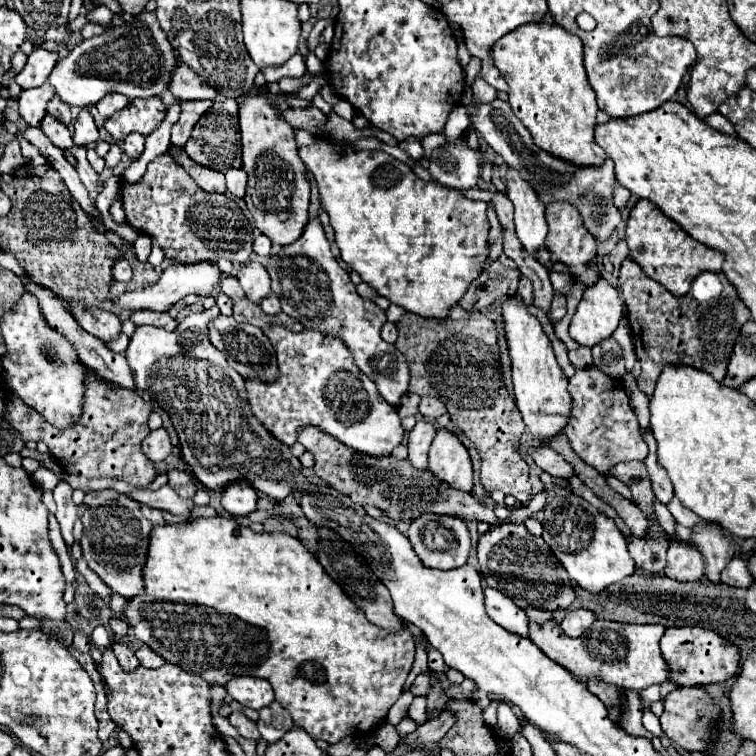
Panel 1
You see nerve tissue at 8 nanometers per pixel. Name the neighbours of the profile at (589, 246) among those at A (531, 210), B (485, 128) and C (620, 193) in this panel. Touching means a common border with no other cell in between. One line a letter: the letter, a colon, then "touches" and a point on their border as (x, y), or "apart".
A: touches (547, 225)
B: touches (579, 217)
C: apart

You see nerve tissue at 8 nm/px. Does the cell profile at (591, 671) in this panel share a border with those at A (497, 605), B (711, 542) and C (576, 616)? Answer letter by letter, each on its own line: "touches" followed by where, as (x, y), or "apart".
A: touches (529, 628)
B: apart
C: touches (573, 636)

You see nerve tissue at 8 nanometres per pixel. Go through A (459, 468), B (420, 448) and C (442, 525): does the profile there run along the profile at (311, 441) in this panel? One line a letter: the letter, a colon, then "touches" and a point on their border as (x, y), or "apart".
A: touches (446, 482)
B: touches (414, 466)
C: touches (438, 514)

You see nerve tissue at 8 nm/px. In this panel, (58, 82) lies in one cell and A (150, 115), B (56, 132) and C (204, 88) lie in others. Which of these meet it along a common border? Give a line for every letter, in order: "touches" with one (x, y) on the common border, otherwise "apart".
A: touches (145, 97)
B: apart
C: touches (171, 73)

